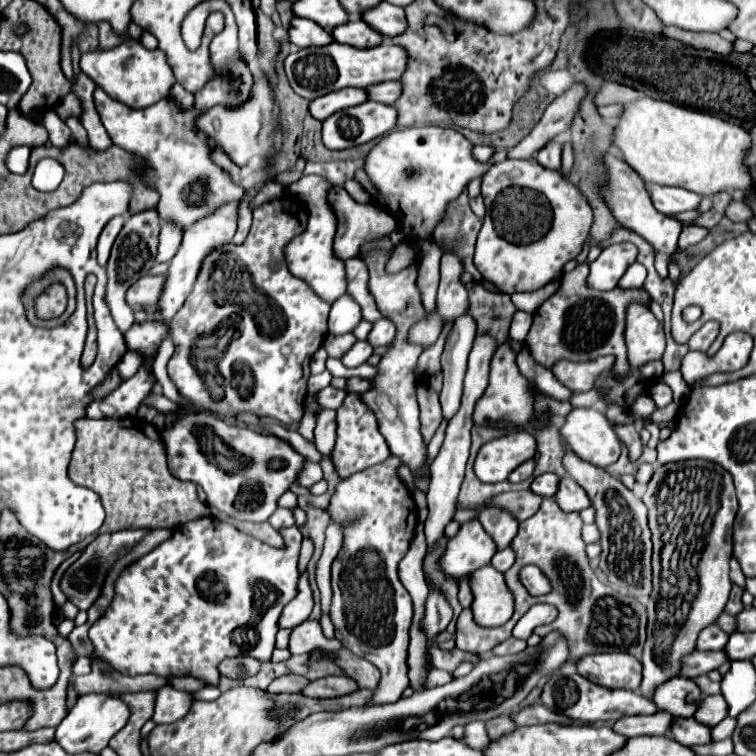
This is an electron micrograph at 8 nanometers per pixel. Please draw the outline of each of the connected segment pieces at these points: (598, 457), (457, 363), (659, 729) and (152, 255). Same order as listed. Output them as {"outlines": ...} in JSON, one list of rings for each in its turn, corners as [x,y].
{"outlines":[[[[573,408],[567,414],[567,422],[561,426],[561,438],[563,442],[567,442],[567,446],[583,460],[599,466],[599,468],[607,468],[611,464],[615,464],[621,456],[621,442],[617,440],[617,434],[613,432],[613,424],[605,418],[603,412],[595,410],[595,408]]],[[[463,314],[453,320],[453,326],[445,340],[445,350],[441,356],[441,368],[443,368],[441,408],[447,420],[451,420],[461,406],[467,356],[471,352],[475,332],[477,332],[477,322],[469,314]]],[[[657,710],[655,714],[637,714],[625,716],[613,724],[615,732],[623,736],[667,736],[671,732],[673,718],[665,710]]],[[[155,208],[151,210],[141,210],[137,214],[133,214],[123,230],[119,232],[113,248],[111,248],[111,258],[107,262],[107,294],[105,294],[105,302],[107,308],[111,312],[113,322],[117,324],[117,328],[121,332],[127,332],[131,328],[131,324],[135,322],[133,316],[133,308],[129,304],[125,304],[125,294],[129,290],[129,286],[133,282],[137,282],[143,274],[149,274],[149,270],[155,264],[157,258],[157,244],[159,244],[159,228],[161,228],[161,218],[157,214]]]]}

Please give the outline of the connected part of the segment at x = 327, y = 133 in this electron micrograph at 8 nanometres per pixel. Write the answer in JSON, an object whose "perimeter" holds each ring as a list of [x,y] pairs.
{"perimeter":[[[363,102],[339,110],[323,120],[323,144],[331,150],[345,150],[381,138],[397,126],[397,108],[381,102]]]}

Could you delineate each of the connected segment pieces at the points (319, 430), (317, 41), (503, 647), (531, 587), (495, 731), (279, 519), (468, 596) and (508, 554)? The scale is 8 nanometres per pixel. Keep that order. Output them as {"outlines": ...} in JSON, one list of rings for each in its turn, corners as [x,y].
{"outlines":[[[[321,410],[317,416],[317,428],[315,428],[315,446],[321,454],[331,454],[337,440],[337,422],[335,422],[335,410]]],[[[293,18],[291,20],[291,28],[289,28],[289,38],[293,44],[301,46],[301,48],[309,48],[309,46],[327,46],[333,40],[333,34],[327,32],[325,28],[317,26],[313,20],[307,18]]],[[[509,638],[507,642],[501,642],[501,644],[493,650],[493,654],[497,654],[497,656],[501,656],[501,654],[517,654],[517,652],[523,652],[525,648],[527,648],[527,642],[517,640],[517,638]]],[[[525,566],[519,574],[523,586],[529,590],[529,594],[539,596],[539,594],[547,594],[547,590],[551,590],[547,578],[543,578],[543,572],[537,566]]],[[[503,714],[503,716],[499,716],[499,718],[493,718],[493,720],[487,722],[485,726],[487,726],[487,734],[489,734],[491,740],[499,740],[501,736],[511,734],[511,730],[517,728],[515,722],[513,722],[513,718],[511,718],[511,714]]],[[[277,508],[275,514],[269,518],[269,524],[279,530],[279,528],[291,528],[291,526],[295,526],[295,520],[293,520],[293,514],[289,510]]],[[[465,576],[459,582],[459,602],[463,608],[469,608],[473,602],[473,590],[471,590],[471,578],[469,576]]],[[[507,548],[507,550],[497,552],[497,554],[491,558],[491,566],[493,566],[495,570],[499,570],[499,572],[507,572],[507,570],[511,568],[513,560],[515,560],[515,554],[513,554],[511,548]]]]}

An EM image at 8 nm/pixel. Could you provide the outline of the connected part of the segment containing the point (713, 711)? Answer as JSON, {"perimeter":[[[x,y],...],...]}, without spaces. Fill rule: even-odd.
{"perimeter":[[[721,694],[707,696],[707,698],[703,698],[703,706],[699,706],[699,710],[695,712],[695,720],[713,728],[723,718],[727,718],[727,710],[729,710],[727,702]]]}

